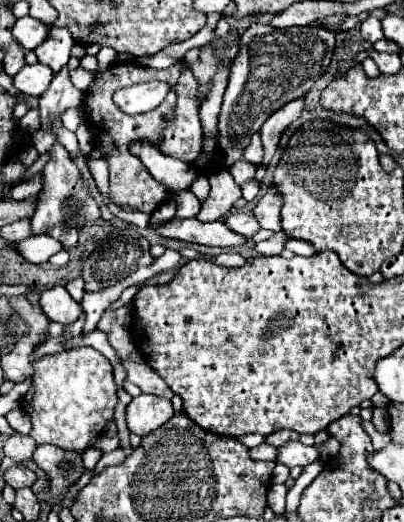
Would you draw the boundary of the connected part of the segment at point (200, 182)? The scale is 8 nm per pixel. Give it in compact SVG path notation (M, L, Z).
M201 175L196 178L191 185L191 191L195 194L200 202L205 201L210 192L210 185L207 176Z

